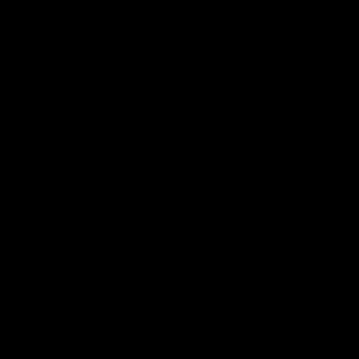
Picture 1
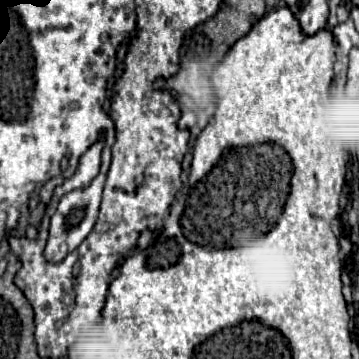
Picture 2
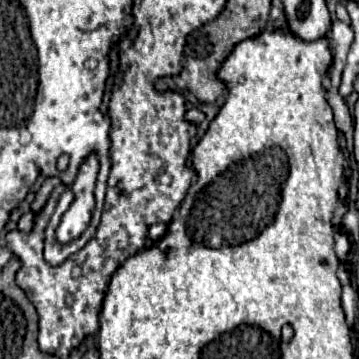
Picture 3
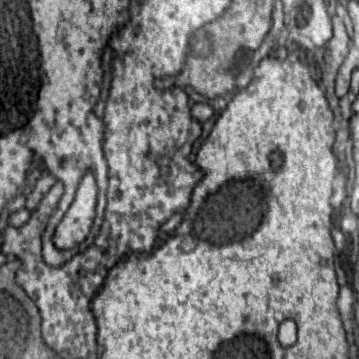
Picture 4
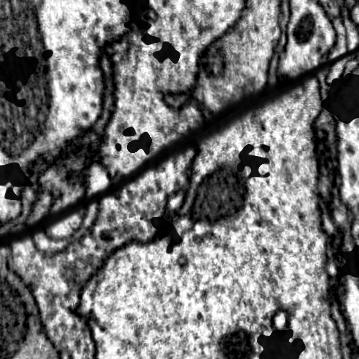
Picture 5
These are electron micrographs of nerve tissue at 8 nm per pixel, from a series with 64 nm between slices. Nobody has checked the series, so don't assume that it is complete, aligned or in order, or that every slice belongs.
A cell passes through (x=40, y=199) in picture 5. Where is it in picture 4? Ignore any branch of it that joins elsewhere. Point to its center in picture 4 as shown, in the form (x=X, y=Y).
(x=43, y=184)

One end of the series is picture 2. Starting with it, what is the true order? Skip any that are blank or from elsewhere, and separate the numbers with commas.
2, 3, 4, 5

